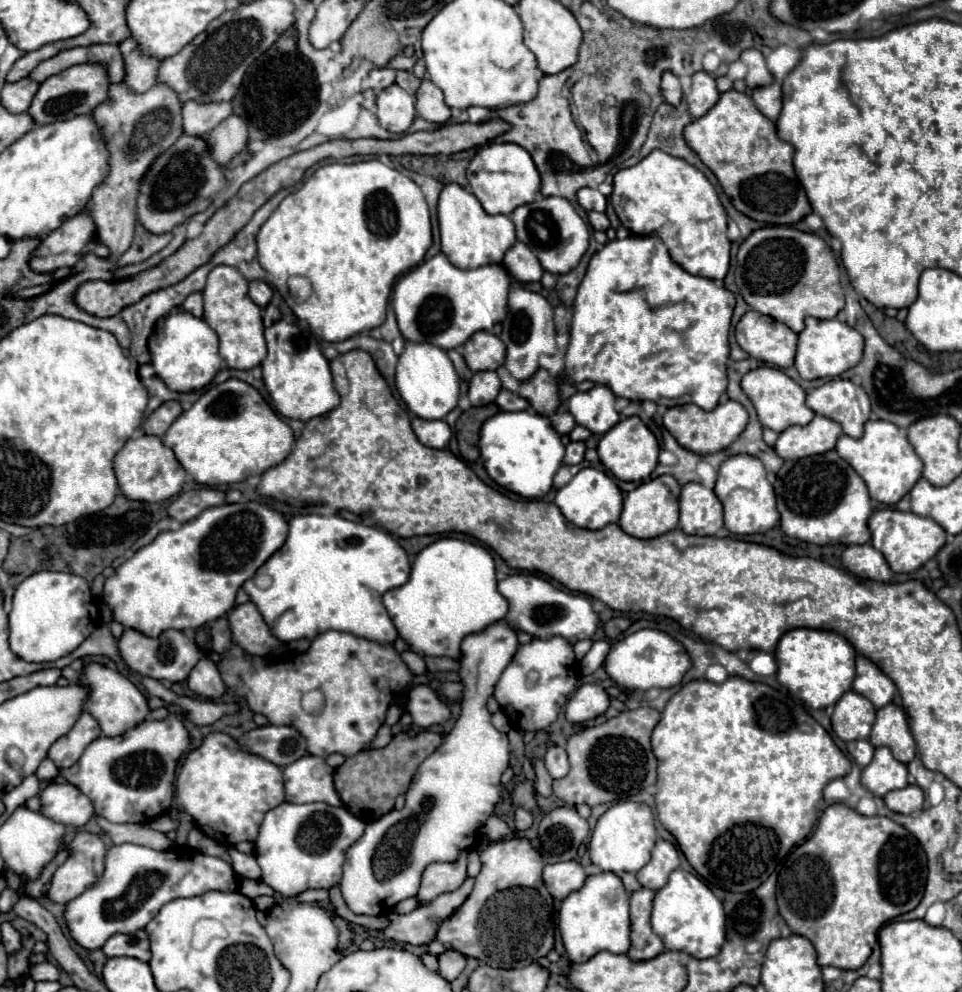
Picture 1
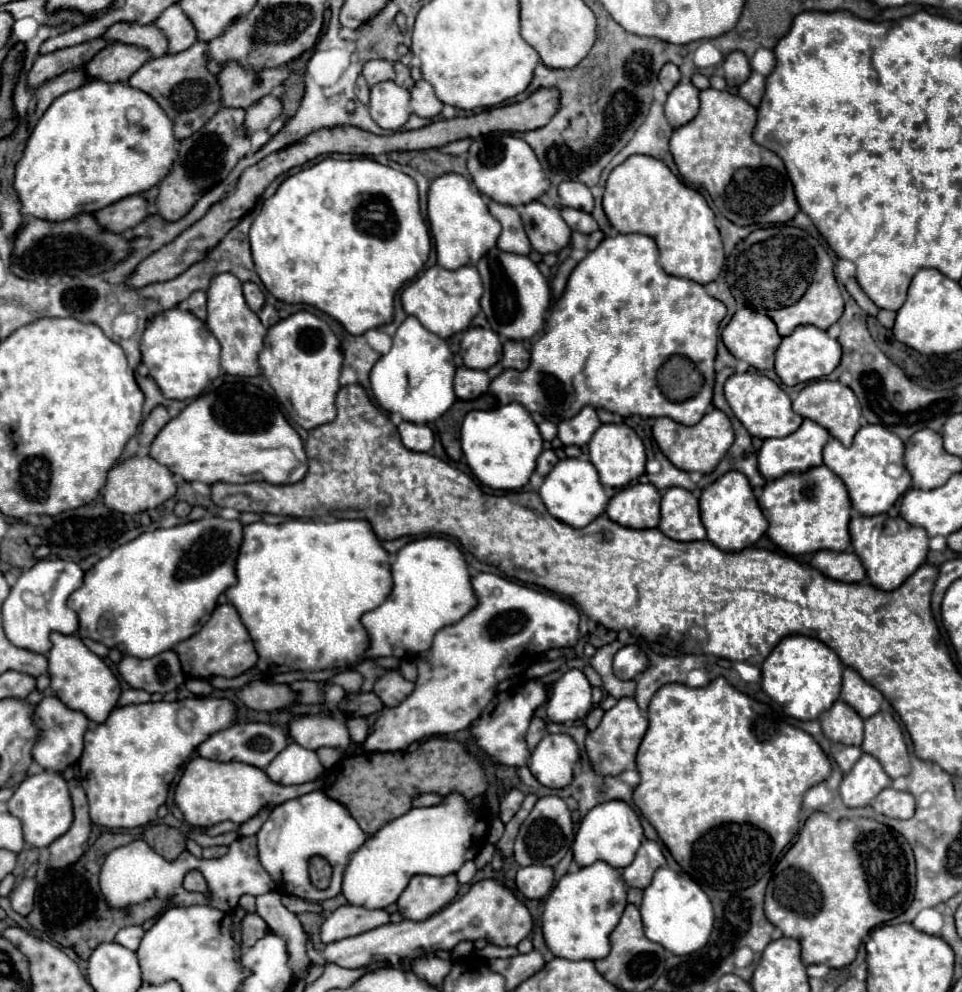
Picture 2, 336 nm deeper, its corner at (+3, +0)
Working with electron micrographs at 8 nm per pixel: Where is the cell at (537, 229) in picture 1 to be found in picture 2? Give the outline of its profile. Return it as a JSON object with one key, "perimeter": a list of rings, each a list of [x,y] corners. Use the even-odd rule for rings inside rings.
{"perimeter":[[[535,200],[519,206],[519,214],[529,242],[539,254],[557,254],[569,244],[571,228],[565,224],[557,208]]]}

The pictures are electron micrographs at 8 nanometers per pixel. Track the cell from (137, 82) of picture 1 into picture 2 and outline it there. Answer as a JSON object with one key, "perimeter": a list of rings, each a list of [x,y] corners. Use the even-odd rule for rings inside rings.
{"perimeter":[[[177,4],[167,8],[155,22],[155,26],[165,34],[169,42],[167,54],[179,54],[197,42],[197,34],[191,20]]]}

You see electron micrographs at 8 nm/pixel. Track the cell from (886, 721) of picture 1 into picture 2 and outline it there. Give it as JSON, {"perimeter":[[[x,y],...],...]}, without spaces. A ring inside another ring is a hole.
{"perimeter":[[[877,712],[865,720],[863,752],[875,756],[891,778],[909,774],[909,750],[899,724],[889,712]]]}

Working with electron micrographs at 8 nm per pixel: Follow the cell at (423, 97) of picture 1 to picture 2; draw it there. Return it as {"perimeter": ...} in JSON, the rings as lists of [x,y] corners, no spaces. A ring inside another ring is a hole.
{"perimeter":[[[419,80],[411,90],[411,108],[421,118],[435,118],[443,110],[443,102],[437,100],[433,86],[427,80]]]}

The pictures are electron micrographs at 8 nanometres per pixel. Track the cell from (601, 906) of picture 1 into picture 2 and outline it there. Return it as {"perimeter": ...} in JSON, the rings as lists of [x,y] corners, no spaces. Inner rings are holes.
{"perimeter":[[[595,862],[591,866],[579,868],[575,874],[565,874],[557,886],[551,890],[551,894],[545,900],[543,906],[543,936],[549,946],[549,950],[567,960],[599,960],[605,958],[611,952],[611,942],[609,936],[619,924],[619,918],[627,906],[627,886],[621,880],[621,872],[605,862]]]}

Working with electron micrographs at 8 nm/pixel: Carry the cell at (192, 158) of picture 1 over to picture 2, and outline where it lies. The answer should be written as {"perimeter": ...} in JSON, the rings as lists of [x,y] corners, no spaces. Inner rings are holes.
{"perimeter":[[[221,108],[201,130],[179,142],[173,168],[159,182],[155,204],[161,218],[165,218],[167,222],[181,220],[207,190],[225,180],[235,164],[249,154],[251,146],[247,134],[243,132],[243,116],[245,110],[241,108]]]}

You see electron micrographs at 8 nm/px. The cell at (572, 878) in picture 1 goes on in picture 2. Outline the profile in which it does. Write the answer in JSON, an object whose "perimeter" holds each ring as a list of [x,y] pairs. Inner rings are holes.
{"perimeter":[[[529,866],[517,872],[517,888],[523,892],[525,898],[545,898],[555,882],[553,868],[545,866]]]}

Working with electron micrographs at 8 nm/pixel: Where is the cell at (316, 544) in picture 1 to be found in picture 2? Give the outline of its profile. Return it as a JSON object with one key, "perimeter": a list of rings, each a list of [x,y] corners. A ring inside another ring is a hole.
{"perimeter":[[[289,520],[285,524],[265,524],[255,522],[245,526],[243,530],[243,544],[237,556],[237,584],[227,588],[229,602],[237,608],[243,624],[247,626],[255,650],[259,654],[257,668],[265,674],[279,674],[279,672],[291,672],[291,670],[327,670],[327,668],[343,668],[343,666],[355,666],[365,660],[365,652],[369,648],[369,634],[365,628],[361,628],[361,616],[379,604],[383,604],[393,590],[393,578],[389,576],[389,552],[381,546],[379,538],[375,536],[371,524],[367,520],[337,520],[337,522],[311,522],[311,520]]]}

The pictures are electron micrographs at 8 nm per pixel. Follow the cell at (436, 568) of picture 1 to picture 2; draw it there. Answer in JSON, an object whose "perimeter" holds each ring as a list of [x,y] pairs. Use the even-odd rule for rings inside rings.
{"perimeter":[[[427,536],[405,544],[397,552],[391,572],[393,592],[379,608],[363,614],[361,618],[371,638],[371,646],[367,650],[369,658],[413,658],[415,654],[431,648],[433,636],[441,628],[455,624],[477,606],[467,562],[461,550],[447,538]]]}

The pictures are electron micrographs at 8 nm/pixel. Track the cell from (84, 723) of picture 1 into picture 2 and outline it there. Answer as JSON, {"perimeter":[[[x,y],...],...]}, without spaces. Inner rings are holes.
{"perimeter":[[[51,694],[35,706],[35,724],[41,730],[41,736],[33,746],[33,760],[41,768],[63,772],[79,760],[83,752],[83,736],[89,726],[89,720],[83,712],[73,712],[71,708],[65,708],[65,704],[61,704],[61,700],[57,700],[57,696]]]}

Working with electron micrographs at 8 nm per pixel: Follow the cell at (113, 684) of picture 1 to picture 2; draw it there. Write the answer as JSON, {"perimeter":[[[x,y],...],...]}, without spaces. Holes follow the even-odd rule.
{"perimeter":[[[59,632],[51,634],[53,648],[49,650],[49,676],[51,686],[49,690],[69,708],[83,712],[89,720],[103,724],[109,718],[109,712],[117,706],[121,696],[121,684],[109,666],[93,654],[79,636],[63,636]]]}

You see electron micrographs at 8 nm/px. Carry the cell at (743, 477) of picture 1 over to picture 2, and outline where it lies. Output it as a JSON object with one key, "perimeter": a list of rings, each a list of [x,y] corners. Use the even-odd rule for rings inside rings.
{"perimeter":[[[727,472],[711,486],[707,486],[699,500],[701,520],[707,530],[707,540],[711,540],[723,552],[739,552],[749,548],[765,534],[765,516],[761,516],[761,508],[753,496],[753,488],[741,472]]]}

